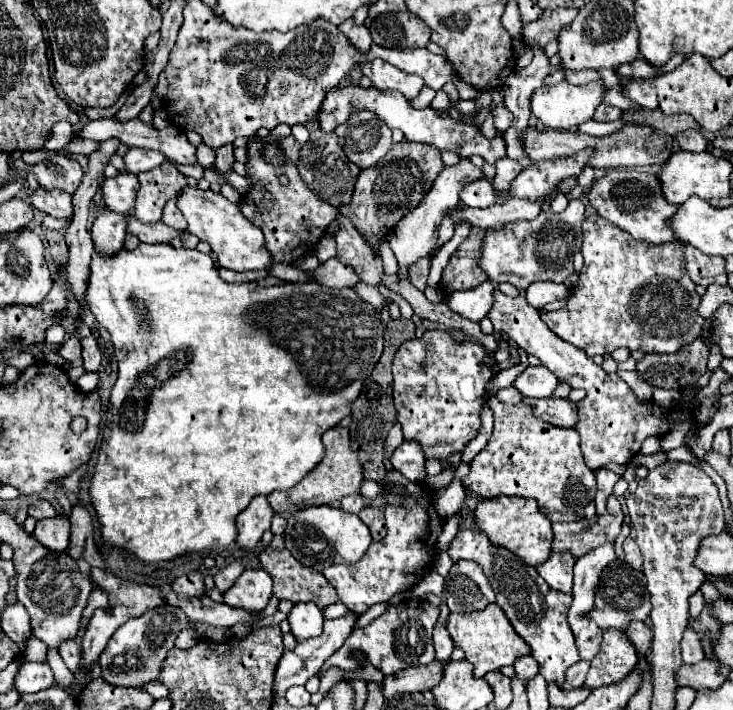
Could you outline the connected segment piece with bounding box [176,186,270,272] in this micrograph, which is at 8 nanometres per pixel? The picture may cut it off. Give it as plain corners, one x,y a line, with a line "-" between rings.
186,186
176,196
176,206
180,208
188,222
188,232
198,236
202,242
210,244
222,268
246,272
262,270
270,264
270,254
266,252
266,248
262,248
262,230
254,228
254,224
250,224
250,220
246,220
242,212
238,212
238,206
226,200
222,194

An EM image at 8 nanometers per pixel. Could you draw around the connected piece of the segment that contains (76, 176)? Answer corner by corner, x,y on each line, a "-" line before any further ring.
52,156
50,160
44,160
34,166
28,166
18,158
14,162
14,166
36,174
42,188
60,188
68,194
74,194
82,180
82,168
80,168
78,160
66,158
66,156

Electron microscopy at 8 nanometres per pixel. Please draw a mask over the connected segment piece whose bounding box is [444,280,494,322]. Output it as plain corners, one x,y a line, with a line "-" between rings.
486,280
482,286
470,288
470,290
456,290
444,296
444,302
448,308
472,322
480,322
488,308
490,308
490,292
494,292
494,286
490,280

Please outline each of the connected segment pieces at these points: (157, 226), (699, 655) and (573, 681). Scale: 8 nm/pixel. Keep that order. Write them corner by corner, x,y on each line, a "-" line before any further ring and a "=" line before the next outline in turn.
128,216
126,232
138,236
138,240
144,242
144,244
168,242
168,240
172,240
172,238
178,234
178,232
174,232
174,228
166,228
166,224
162,224
162,222
142,224
142,222
138,222
134,216
=
686,626
686,630
684,630
680,648
682,648
682,660
686,664
696,664
696,662
700,662
704,658
704,650
702,650
698,632
694,628
690,628
690,626
=
580,660
578,664
574,664
570,668
570,676
566,676
566,688
564,688
564,692
574,690
574,688
580,688
584,684
584,680
586,680
588,668
590,668
590,662
588,660

